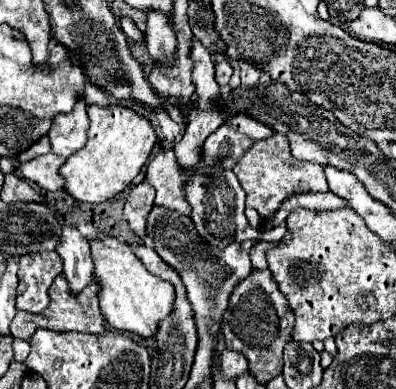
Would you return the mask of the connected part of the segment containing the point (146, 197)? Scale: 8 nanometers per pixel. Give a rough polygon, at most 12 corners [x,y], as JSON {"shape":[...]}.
{"shape":[[138,182],[126,198],[124,218],[142,238],[154,206],[154,188]]}

